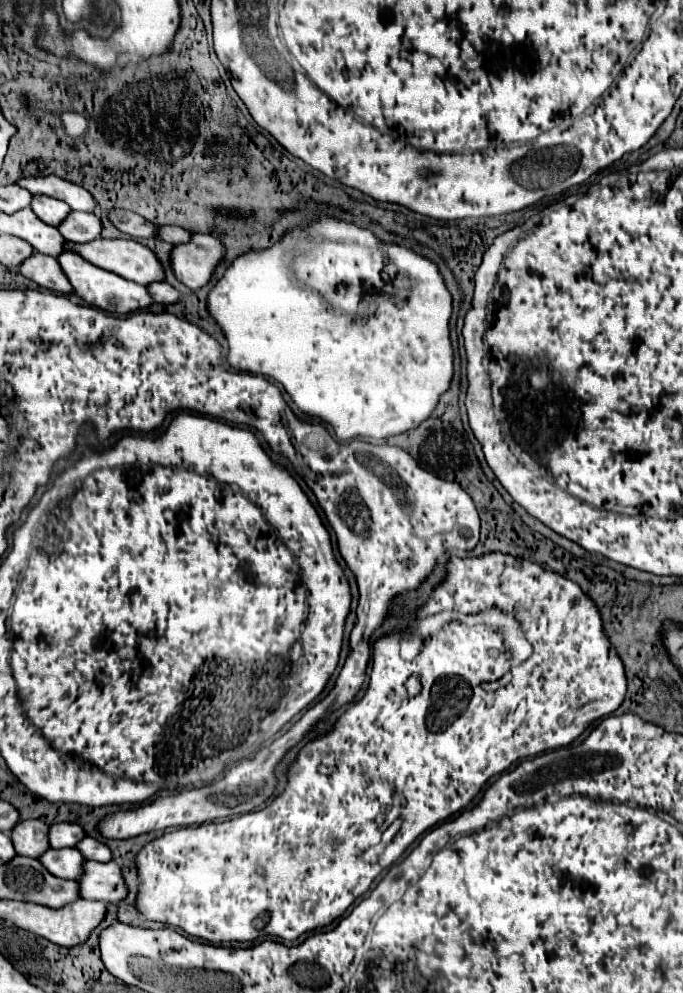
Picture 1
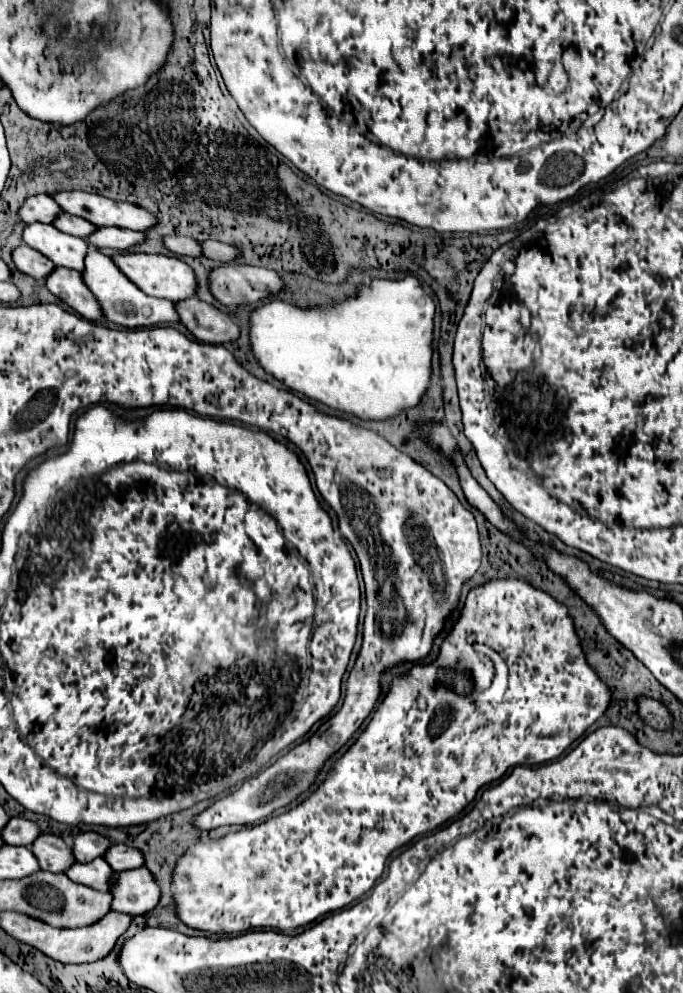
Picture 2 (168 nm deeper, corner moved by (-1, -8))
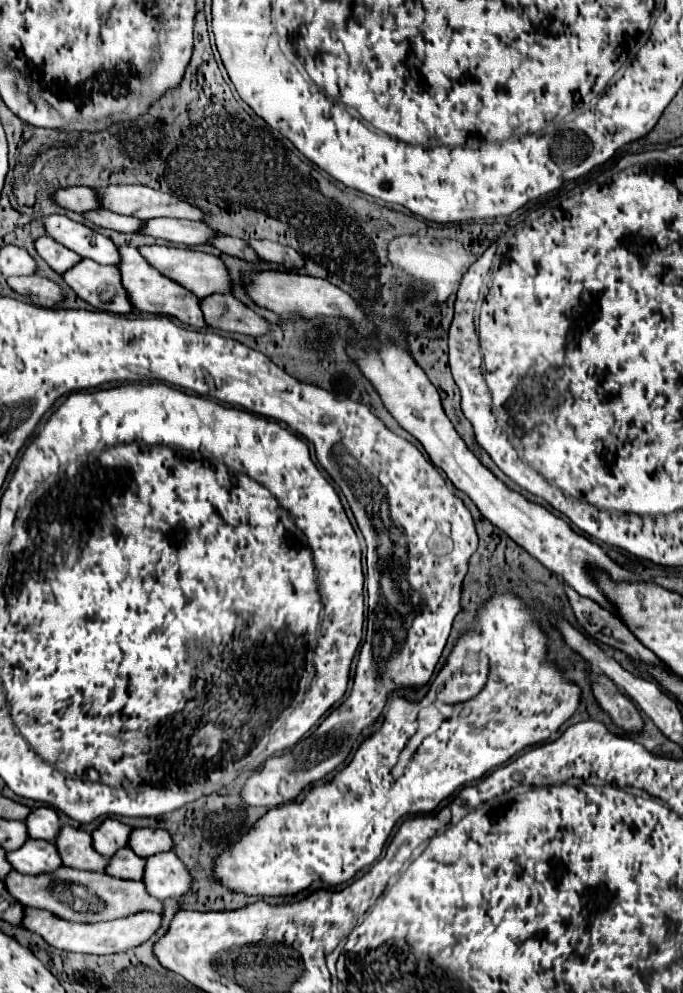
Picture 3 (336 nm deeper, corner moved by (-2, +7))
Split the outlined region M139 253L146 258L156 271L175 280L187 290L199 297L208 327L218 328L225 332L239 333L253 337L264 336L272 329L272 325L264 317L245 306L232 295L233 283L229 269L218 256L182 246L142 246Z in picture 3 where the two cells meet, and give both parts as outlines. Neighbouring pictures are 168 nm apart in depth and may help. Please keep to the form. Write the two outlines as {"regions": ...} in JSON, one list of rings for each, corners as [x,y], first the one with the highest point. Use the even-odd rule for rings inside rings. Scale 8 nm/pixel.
{"regions":[[[[142,246],[139,253],[146,258],[156,271],[175,280],[187,290],[193,292],[200,300],[204,300],[211,295],[231,294],[233,289],[232,278],[229,269],[218,256],[199,250],[193,250],[182,246]]],[[[232,294],[211,295],[200,300],[208,327],[253,337],[264,336],[272,325]]]]}

